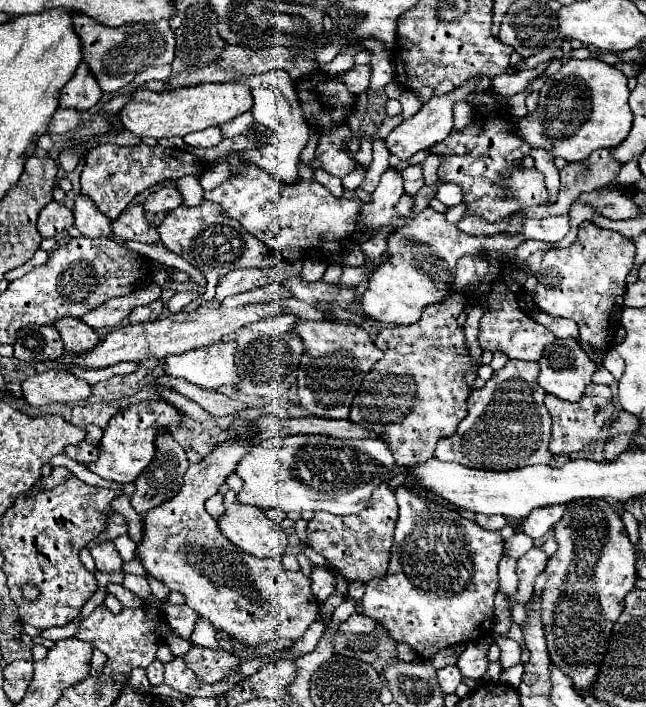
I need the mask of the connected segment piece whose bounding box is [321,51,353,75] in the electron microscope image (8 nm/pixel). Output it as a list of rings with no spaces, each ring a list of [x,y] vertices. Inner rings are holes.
[[[343,51],[331,63],[321,65],[321,67],[323,67],[323,73],[327,73],[327,75],[335,75],[335,73],[341,73],[341,71],[349,71],[349,69],[353,69],[353,55]]]

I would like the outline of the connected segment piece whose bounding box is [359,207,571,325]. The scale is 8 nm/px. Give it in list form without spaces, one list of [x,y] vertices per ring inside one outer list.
[[[427,207],[417,213],[407,225],[395,227],[387,237],[389,259],[375,269],[369,279],[367,291],[361,295],[359,305],[363,313],[375,321],[385,321],[393,325],[411,325],[421,319],[425,305],[439,303],[455,279],[455,263],[467,253],[479,251],[501,251],[507,253],[527,239],[541,241],[561,241],[569,233],[569,217],[547,217],[547,219],[523,219],[519,233],[499,233],[493,237],[471,237],[463,233],[457,225],[449,225],[445,215]]]

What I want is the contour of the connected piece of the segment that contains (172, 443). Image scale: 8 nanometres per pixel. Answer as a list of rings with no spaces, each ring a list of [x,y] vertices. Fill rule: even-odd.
[[[169,433],[159,435],[157,437],[157,455],[155,455],[155,459],[149,463],[149,467],[145,467],[145,471],[135,481],[137,489],[135,489],[135,495],[131,497],[133,509],[139,515],[145,515],[145,511],[149,511],[153,507],[159,507],[161,503],[165,503],[173,495],[177,495],[177,491],[183,485],[183,473],[187,471],[187,467],[189,467],[189,461],[187,461],[187,455],[185,455],[183,447]]]

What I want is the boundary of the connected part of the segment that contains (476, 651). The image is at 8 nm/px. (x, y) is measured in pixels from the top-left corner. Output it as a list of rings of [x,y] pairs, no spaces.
[[[483,641],[467,643],[467,649],[463,651],[463,655],[457,661],[461,675],[475,679],[475,681],[483,679],[487,665],[489,665],[489,661],[487,661],[487,655],[485,655],[485,643]]]

